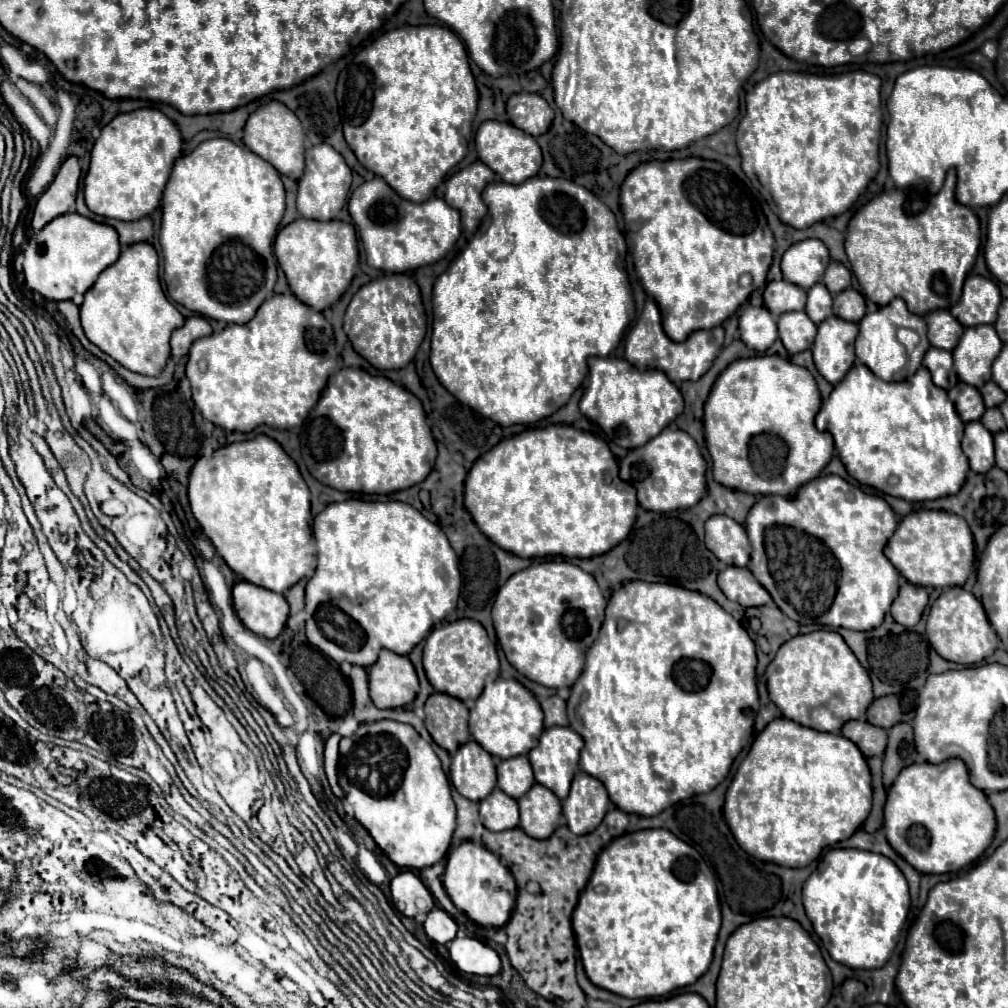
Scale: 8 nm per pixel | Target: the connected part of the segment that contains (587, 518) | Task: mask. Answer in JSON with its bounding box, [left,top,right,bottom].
[464,424,638,558]

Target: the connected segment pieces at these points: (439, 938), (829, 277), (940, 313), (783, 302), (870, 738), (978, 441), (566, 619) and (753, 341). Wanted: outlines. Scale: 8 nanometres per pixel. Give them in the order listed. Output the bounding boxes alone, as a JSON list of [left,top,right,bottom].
[[424,908,458,944],[824,262,852,294],[924,310,964,350],[764,280,806,316],[842,720,888,758],[962,420,994,474],[492,562,606,688],[738,306,778,352]]

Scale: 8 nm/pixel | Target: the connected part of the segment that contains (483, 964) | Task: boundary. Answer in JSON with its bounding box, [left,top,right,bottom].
[448,936,500,976]

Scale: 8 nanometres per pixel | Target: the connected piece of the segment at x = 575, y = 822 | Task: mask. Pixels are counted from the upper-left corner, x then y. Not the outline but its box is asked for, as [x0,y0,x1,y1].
[562,772,610,834]

